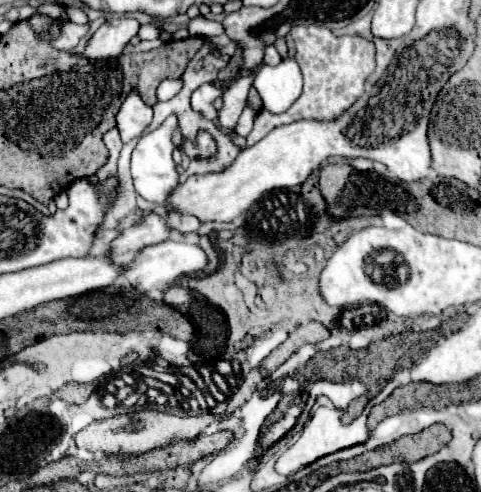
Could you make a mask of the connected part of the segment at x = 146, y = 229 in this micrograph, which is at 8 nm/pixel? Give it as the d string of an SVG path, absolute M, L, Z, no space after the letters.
M147 214L143 220L121 232L121 236L113 242L113 250L109 258L117 258L127 250L141 250L151 244L159 244L163 240L169 240L171 234L173 230L167 226L165 218L157 214Z

